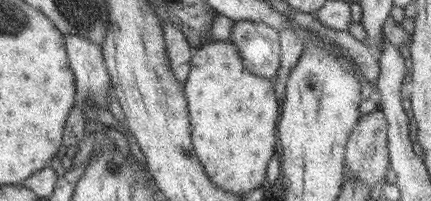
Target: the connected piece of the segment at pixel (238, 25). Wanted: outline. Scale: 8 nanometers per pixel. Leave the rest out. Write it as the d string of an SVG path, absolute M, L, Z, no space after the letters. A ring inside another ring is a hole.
M235 21L229 38L239 50L242 64L252 73L264 78L274 78L280 68L281 50L278 31L260 21Z

